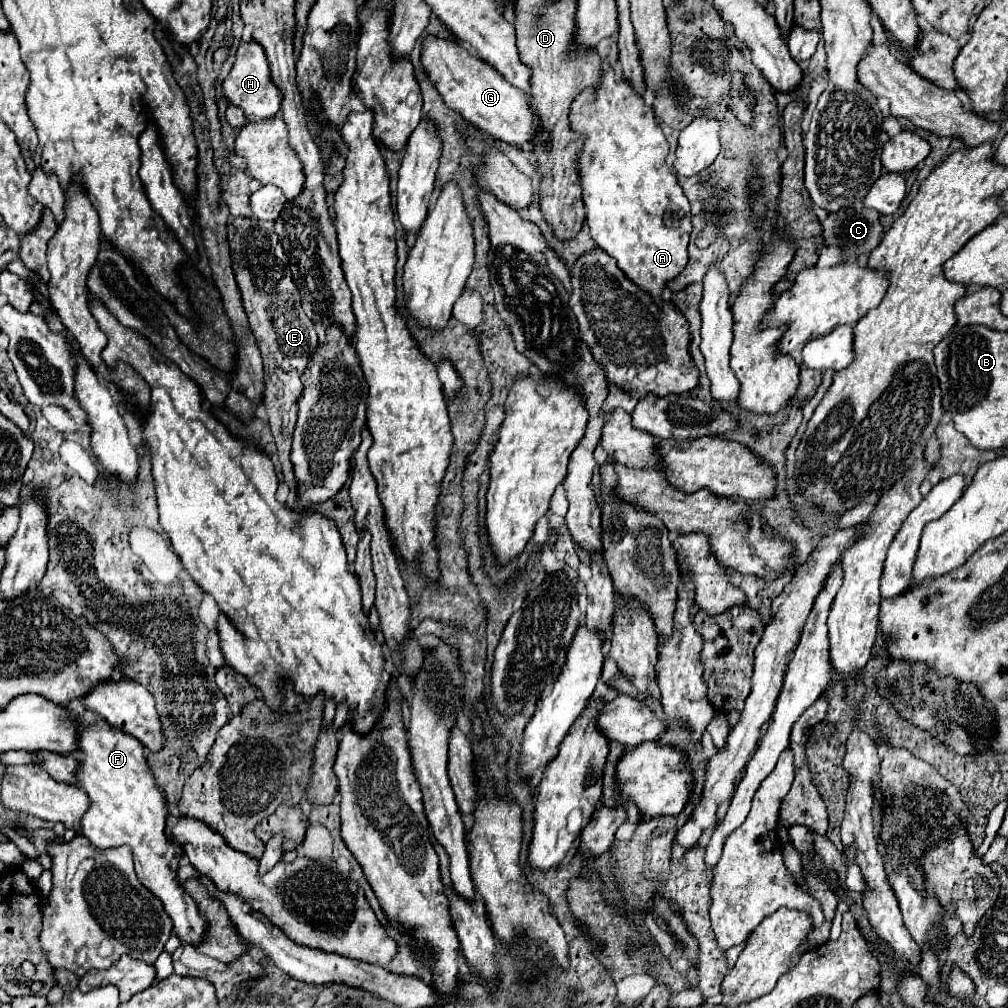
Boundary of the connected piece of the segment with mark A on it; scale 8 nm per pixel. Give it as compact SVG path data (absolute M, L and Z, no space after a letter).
M609 68L599 84L599 90L585 90L573 102L571 128L579 134L585 134L579 170L583 174L583 200L593 242L615 258L617 266L637 288L651 294L655 302L661 302L663 288L683 272L689 260L687 244L693 226L689 200L681 190L677 176L667 166L665 158L669 154L669 144L663 130L655 122L653 108L645 106L643 98L635 96L625 80L617 82L615 72Z

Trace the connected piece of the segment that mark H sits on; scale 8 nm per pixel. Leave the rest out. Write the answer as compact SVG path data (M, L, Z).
M243 42L237 50L237 60L235 66L231 68L227 80L223 82L223 90L227 100L233 106L239 106L245 112L245 118L249 122L261 122L267 118L273 118L279 110L281 110L281 100L283 100L283 92L273 84L271 80L271 70L269 70L269 62L265 56L265 50L261 44L257 42Z

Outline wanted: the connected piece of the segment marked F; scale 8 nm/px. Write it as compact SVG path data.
M85 712L79 722L79 752L85 756L81 770L77 774L79 788L83 788L91 800L91 808L81 820L83 836L95 848L117 848L131 846L137 878L153 892L155 898L163 902L173 928L183 946L195 946L203 940L207 932L207 922L199 914L197 902L187 894L177 880L179 862L183 858L183 848L167 838L167 802L163 790L157 786L155 778L147 766L145 752L141 754L139 740L115 732L103 718L93 712Z

